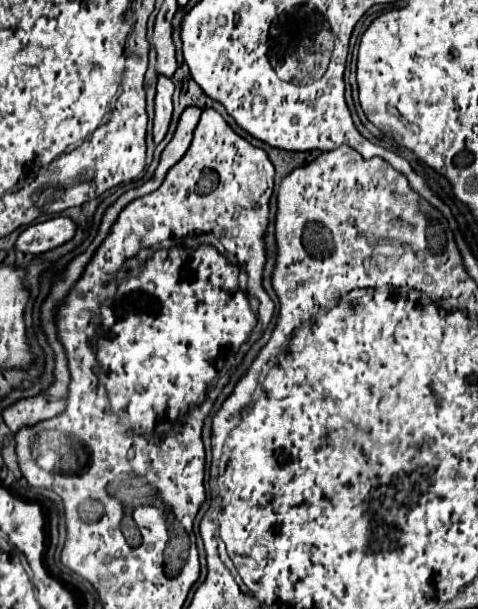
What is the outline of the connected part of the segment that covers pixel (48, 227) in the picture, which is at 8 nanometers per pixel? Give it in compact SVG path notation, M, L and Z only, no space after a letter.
M54 217L42 223L28 225L16 239L14 249L22 253L44 253L74 237L76 223L68 217Z

